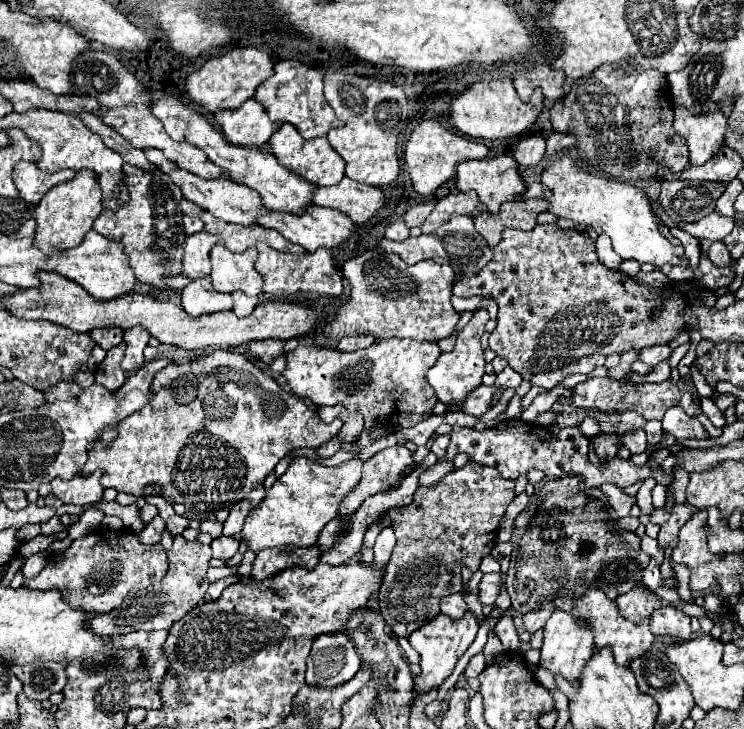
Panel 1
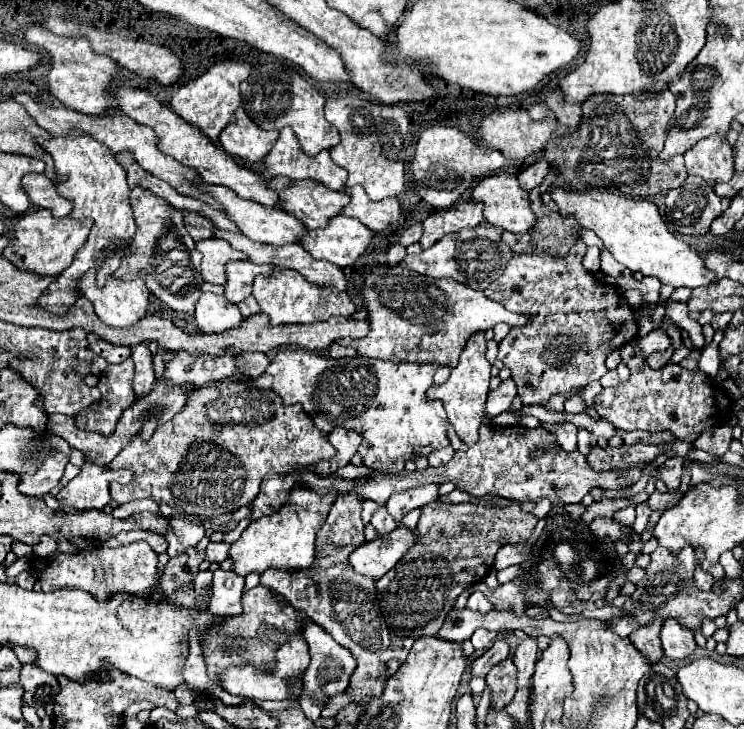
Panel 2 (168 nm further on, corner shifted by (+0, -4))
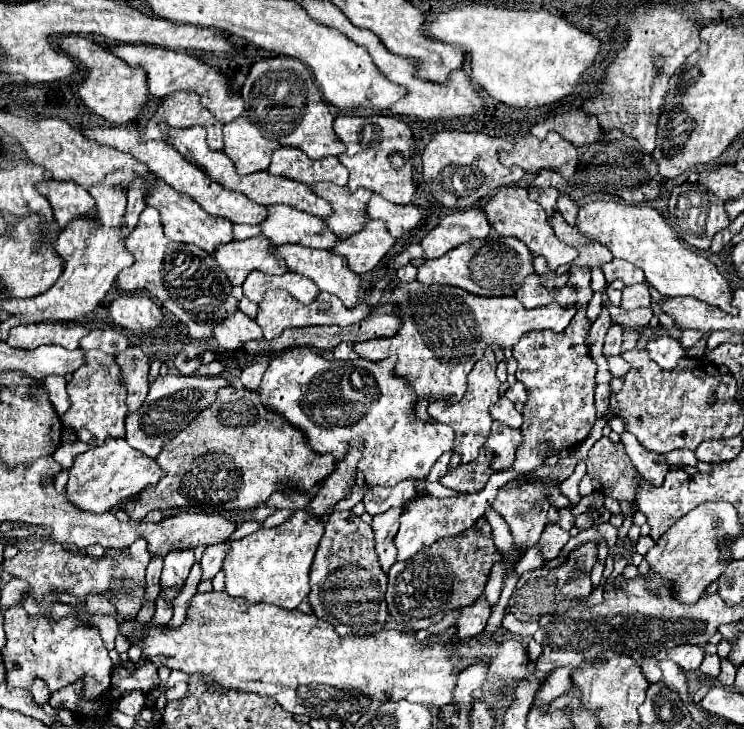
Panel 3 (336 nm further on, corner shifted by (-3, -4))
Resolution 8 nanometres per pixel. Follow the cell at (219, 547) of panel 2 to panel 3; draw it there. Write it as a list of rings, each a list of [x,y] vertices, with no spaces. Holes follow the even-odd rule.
[[[221,542],[221,544],[211,544],[207,546],[203,558],[201,558],[201,568],[203,568],[203,580],[209,580],[213,578],[221,566],[223,566],[223,558],[227,556],[229,552],[229,542]]]

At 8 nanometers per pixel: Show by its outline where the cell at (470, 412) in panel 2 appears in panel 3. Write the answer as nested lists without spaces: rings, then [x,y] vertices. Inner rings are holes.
[[[487,348],[483,352],[483,358],[473,366],[473,370],[467,376],[467,392],[463,394],[463,398],[459,402],[449,402],[449,400],[439,400],[429,404],[429,416],[435,420],[441,420],[445,424],[449,424],[455,430],[455,448],[453,452],[461,454],[461,462],[471,462],[477,458],[479,448],[485,444],[487,436],[489,436],[489,428],[491,428],[491,414],[489,408],[499,400],[499,386],[501,382],[495,376],[495,368],[497,368],[497,360],[491,348]]]

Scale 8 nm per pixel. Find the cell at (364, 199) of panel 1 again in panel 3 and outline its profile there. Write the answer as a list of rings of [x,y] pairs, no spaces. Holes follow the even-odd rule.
[[[373,194],[367,204],[367,216],[383,220],[387,224],[389,234],[395,238],[413,230],[421,220],[421,212],[413,204],[399,206],[399,204],[393,204],[393,202],[377,196],[377,194]]]

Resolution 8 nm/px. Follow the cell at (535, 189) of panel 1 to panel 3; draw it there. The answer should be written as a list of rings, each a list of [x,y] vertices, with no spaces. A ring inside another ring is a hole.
[[[560,194],[557,200],[557,210],[563,215],[566,222],[572,226],[575,225],[575,214],[578,213],[579,206],[569,196]]]

